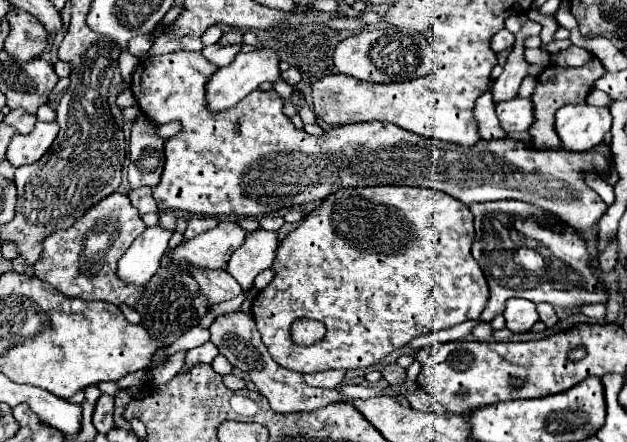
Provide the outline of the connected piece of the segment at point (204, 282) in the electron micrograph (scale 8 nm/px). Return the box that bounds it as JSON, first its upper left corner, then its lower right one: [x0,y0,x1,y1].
[194,269,242,303]

